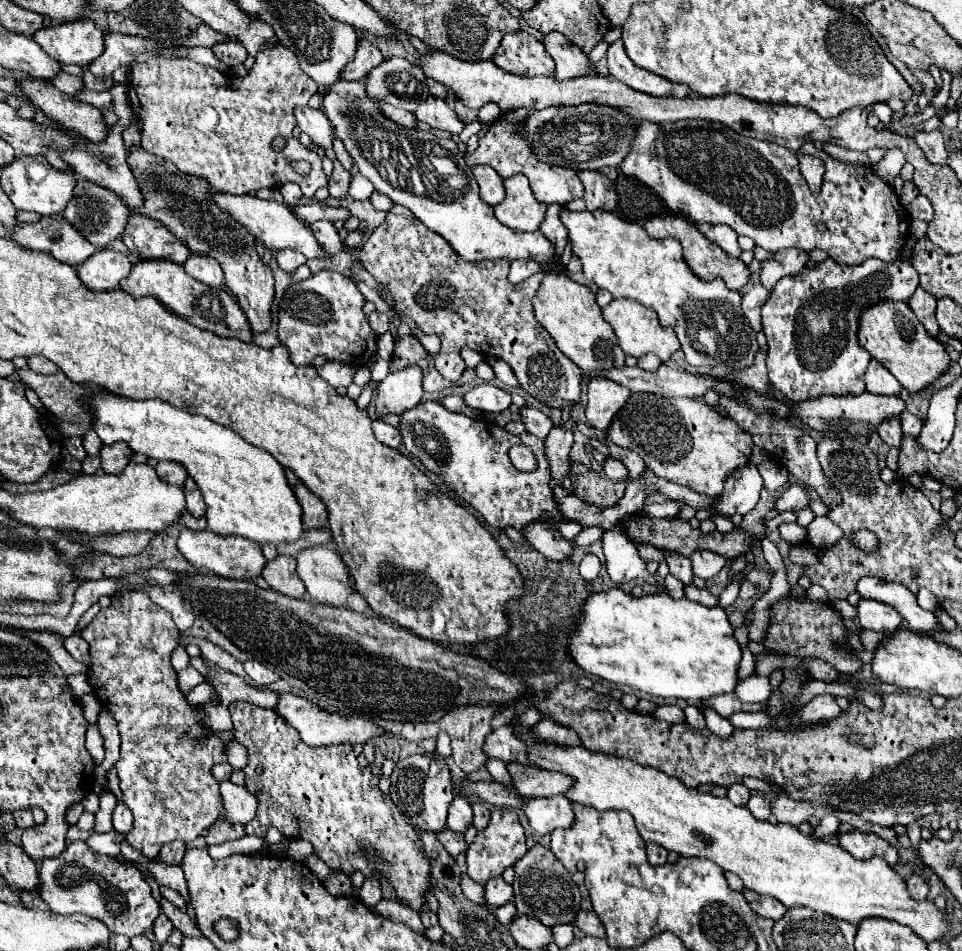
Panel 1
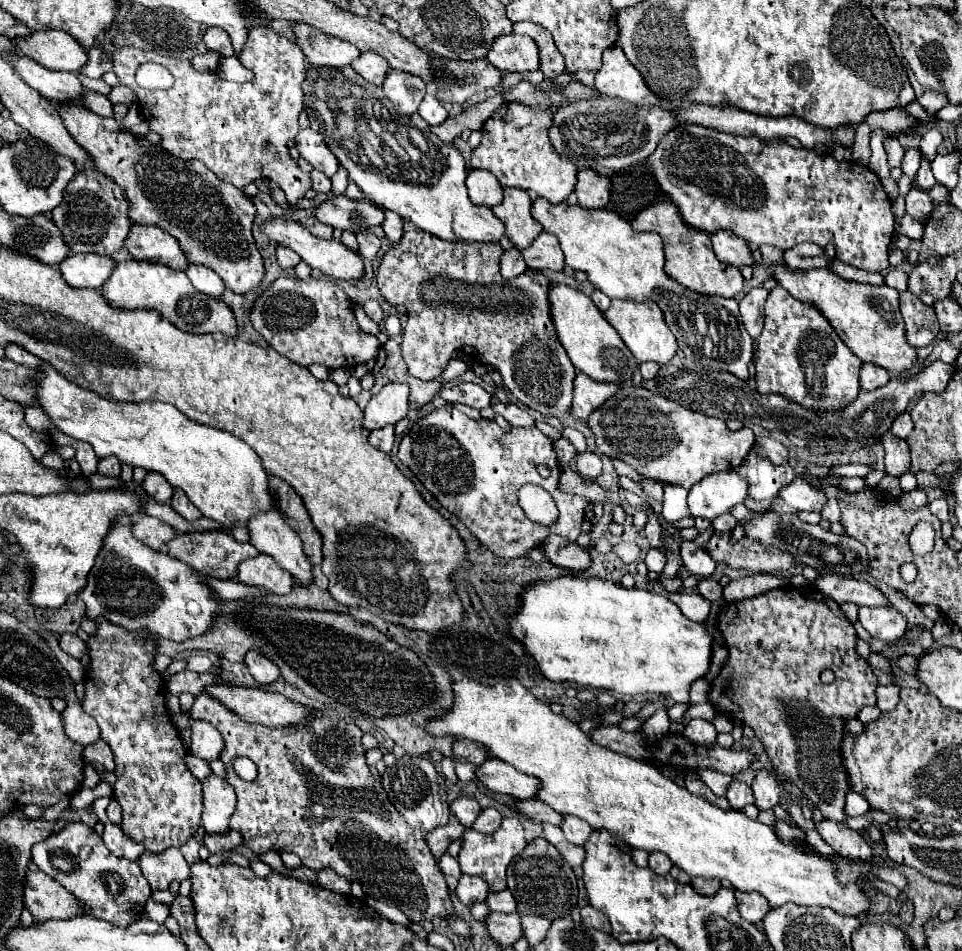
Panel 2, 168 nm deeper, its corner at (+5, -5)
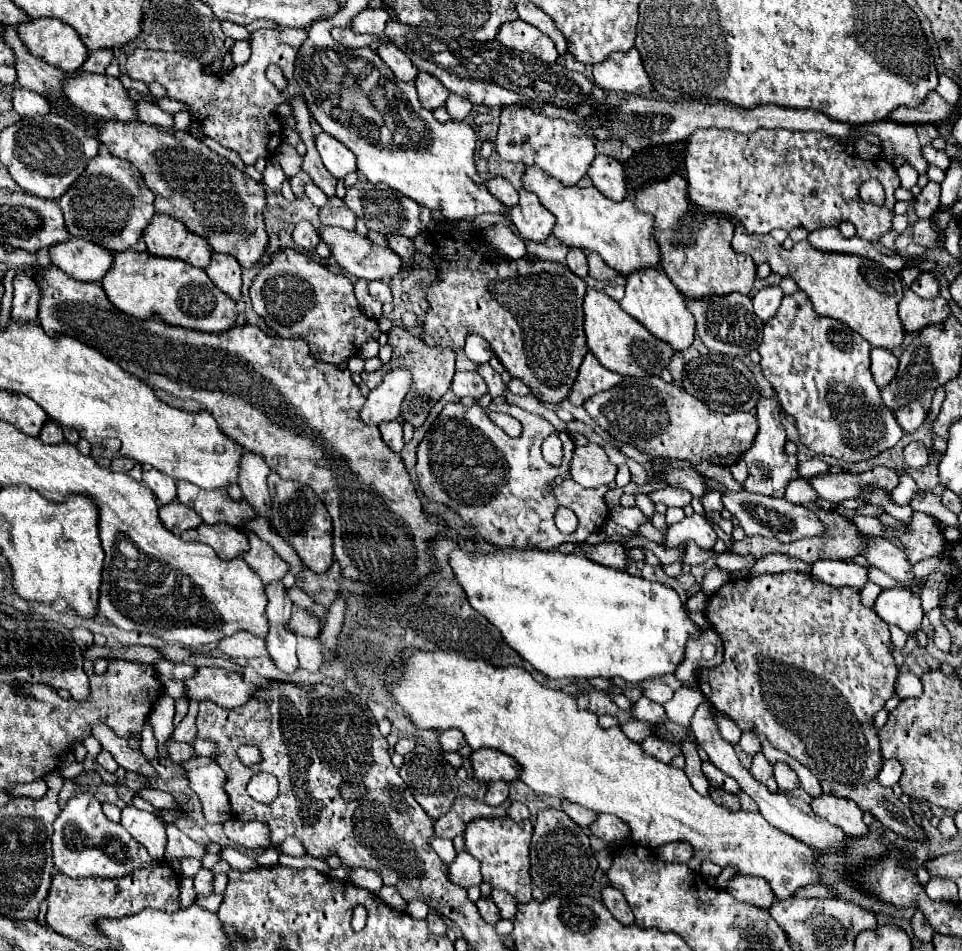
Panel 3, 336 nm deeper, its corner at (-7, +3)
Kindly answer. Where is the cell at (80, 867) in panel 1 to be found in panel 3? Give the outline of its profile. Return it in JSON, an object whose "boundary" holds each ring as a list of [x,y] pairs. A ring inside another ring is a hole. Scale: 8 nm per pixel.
{"boundary":[[[87,790],[79,792],[67,802],[65,810],[61,810],[59,818],[55,820],[53,830],[53,862],[59,872],[67,876],[115,880],[131,876],[135,870],[153,866],[153,858],[149,856],[147,848],[131,838],[131,834],[121,824],[107,820],[101,812],[99,800]]]}

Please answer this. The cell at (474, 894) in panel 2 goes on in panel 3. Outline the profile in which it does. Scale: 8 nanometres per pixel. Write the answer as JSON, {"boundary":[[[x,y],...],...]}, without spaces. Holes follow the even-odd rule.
{"boundary":[[[461,852],[455,858],[455,864],[449,866],[449,874],[451,874],[451,880],[463,888],[481,886],[481,882],[483,882],[481,864],[467,852]]]}

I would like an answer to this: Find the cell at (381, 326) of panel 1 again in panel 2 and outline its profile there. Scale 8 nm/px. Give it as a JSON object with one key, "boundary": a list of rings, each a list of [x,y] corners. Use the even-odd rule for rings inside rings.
{"boundary":[[[367,300],[363,304],[363,310],[367,312],[367,316],[371,316],[371,320],[375,320],[377,324],[383,320],[383,310],[379,306],[379,300]]]}

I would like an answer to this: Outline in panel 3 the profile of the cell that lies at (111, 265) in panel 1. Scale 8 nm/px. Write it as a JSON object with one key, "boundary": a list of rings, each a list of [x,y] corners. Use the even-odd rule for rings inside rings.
{"boundary":[[[79,238],[51,246],[49,256],[57,268],[81,282],[101,282],[113,264],[113,254],[107,248]]]}

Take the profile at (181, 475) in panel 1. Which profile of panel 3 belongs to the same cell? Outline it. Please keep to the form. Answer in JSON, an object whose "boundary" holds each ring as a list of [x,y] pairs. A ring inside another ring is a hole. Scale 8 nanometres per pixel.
{"boundary":[[[149,470],[143,472],[143,482],[153,490],[153,494],[157,496],[157,500],[161,504],[171,504],[177,498],[177,486],[175,480],[159,470]]]}

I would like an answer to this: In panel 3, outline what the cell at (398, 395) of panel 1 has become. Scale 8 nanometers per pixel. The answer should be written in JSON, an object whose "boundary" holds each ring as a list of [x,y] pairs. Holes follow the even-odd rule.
{"boundary":[[[395,370],[389,372],[383,382],[371,390],[365,406],[361,408],[361,420],[365,424],[381,424],[397,420],[401,416],[401,406],[411,390],[411,372]]]}

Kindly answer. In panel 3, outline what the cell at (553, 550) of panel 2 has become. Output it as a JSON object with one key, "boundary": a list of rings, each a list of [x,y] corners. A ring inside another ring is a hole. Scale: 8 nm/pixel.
{"boundary":[[[607,540],[607,542],[595,544],[595,546],[581,544],[581,546],[577,546],[577,552],[601,566],[609,566],[609,568],[617,568],[617,570],[623,570],[627,566],[627,558],[625,558],[623,546],[619,542]]]}

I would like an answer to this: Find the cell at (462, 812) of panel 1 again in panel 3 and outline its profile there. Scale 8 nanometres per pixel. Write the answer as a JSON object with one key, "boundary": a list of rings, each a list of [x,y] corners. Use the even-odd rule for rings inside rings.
{"boundary":[[[491,782],[489,784],[489,790],[485,794],[485,804],[489,806],[501,806],[505,800],[507,800],[507,794],[509,794],[509,784],[507,782]]]}

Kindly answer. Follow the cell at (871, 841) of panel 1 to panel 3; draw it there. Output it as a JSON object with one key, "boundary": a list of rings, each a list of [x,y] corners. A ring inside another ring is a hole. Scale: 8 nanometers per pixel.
{"boundary":[[[821,794],[811,802],[811,808],[817,816],[827,820],[829,824],[843,828],[843,832],[847,832],[849,836],[859,838],[869,834],[869,828],[863,822],[863,812],[857,808],[857,804],[851,804],[849,800]]]}

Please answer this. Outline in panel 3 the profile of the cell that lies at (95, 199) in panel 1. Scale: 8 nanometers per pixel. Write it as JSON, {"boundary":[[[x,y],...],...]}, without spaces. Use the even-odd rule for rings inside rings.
{"boundary":[[[99,152],[89,160],[85,172],[75,180],[65,196],[59,198],[59,206],[71,236],[95,242],[111,252],[123,252],[133,248],[143,236],[145,226],[155,214],[153,200],[153,192],[145,188],[139,170],[133,164],[109,152]]]}

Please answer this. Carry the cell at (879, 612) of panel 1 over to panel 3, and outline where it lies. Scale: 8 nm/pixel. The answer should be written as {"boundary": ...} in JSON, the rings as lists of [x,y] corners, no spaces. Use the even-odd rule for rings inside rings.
{"boundary":[[[905,588],[883,590],[875,600],[875,612],[887,624],[899,626],[905,634],[913,636],[923,620],[921,600]]]}

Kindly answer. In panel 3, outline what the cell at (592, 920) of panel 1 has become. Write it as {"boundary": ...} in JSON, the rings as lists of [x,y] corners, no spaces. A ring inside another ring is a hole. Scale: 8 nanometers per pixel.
{"boundary":[[[607,886],[601,892],[601,902],[605,904],[605,908],[613,914],[615,920],[619,920],[621,924],[633,924],[633,912],[627,906],[627,900],[623,898],[623,894],[611,886]]]}

